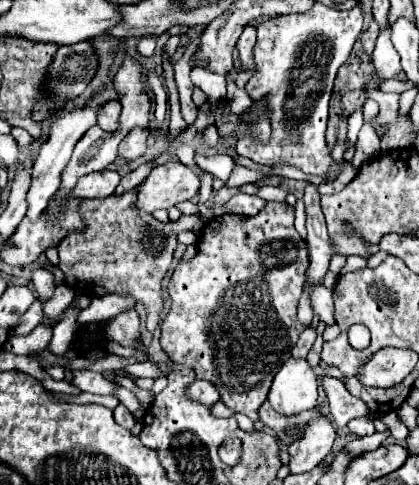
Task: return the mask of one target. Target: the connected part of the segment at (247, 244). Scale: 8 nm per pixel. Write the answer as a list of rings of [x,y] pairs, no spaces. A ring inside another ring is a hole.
[[[266,203],[266,207],[256,213],[254,217],[246,217],[246,215],[224,215],[216,219],[216,225],[208,225],[202,233],[200,233],[200,243],[196,243],[198,253],[188,259],[188,261],[180,261],[172,273],[168,291],[172,297],[172,305],[170,305],[170,313],[166,315],[166,319],[162,321],[162,349],[168,353],[168,357],[180,365],[186,365],[190,369],[194,369],[196,379],[206,379],[210,381],[218,393],[220,393],[220,401],[238,411],[248,415],[252,421],[258,421],[258,407],[266,401],[268,389],[272,385],[272,377],[280,371],[280,365],[284,365],[284,361],[290,357],[290,351],[300,335],[300,331],[304,329],[298,319],[296,319],[296,309],[298,309],[298,299],[302,295],[302,285],[304,285],[304,277],[306,277],[306,269],[308,269],[308,249],[306,249],[306,241],[298,235],[298,231],[294,229],[294,207],[288,203]]]

